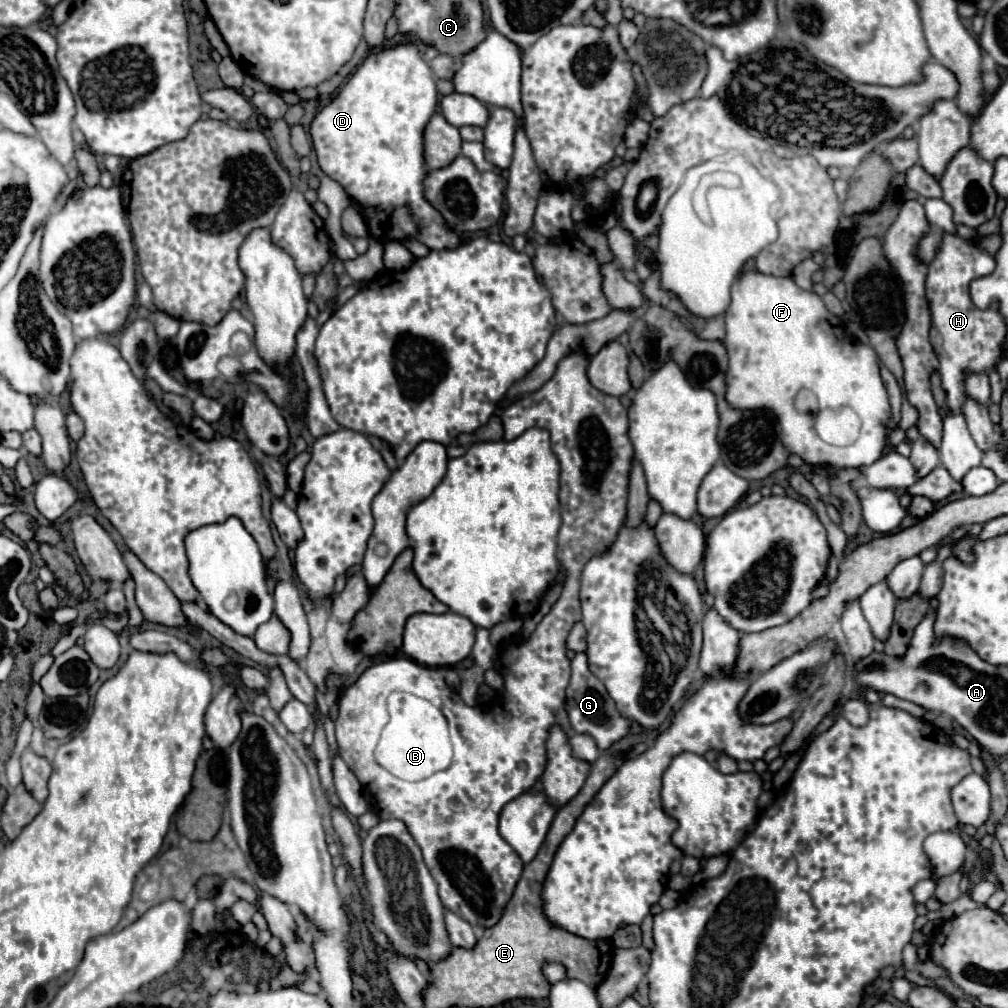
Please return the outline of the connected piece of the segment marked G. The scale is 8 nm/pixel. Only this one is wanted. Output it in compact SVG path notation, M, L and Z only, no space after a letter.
M576 653L576 657L572 659L572 679L566 689L566 713L568 713L572 729L576 733L592 735L600 751L606 751L614 741L622 739L630 729L630 723L622 719L614 701L606 693L606 687L602 685L602 681L598 681L590 673L588 663L586 663L586 653Z

